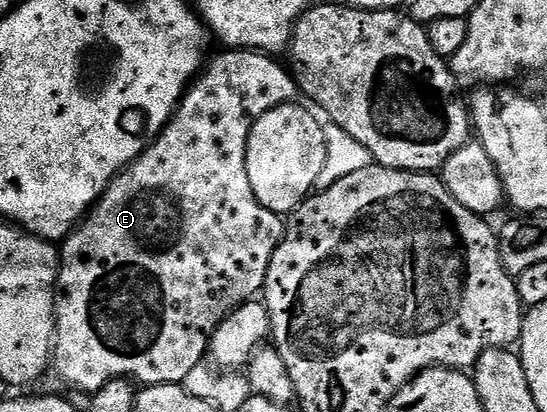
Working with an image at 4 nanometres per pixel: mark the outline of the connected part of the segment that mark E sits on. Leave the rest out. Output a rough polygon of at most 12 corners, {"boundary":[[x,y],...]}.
{"boundary":[[220,50],[58,252],[50,376],[183,384],[285,221]]}

